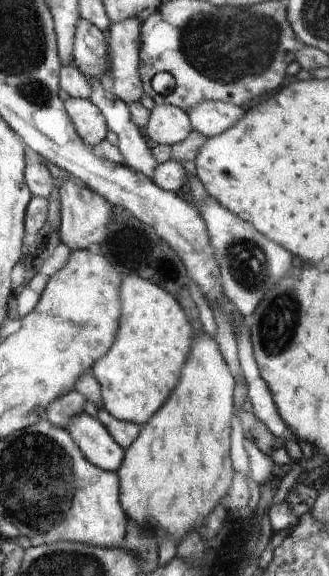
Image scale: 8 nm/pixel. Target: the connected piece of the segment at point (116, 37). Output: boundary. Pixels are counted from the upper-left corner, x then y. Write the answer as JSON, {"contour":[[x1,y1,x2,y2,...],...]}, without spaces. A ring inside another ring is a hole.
{"contour":[[127,18,113,22,107,30,108,70,113,75,112,92,125,104,140,102,143,84,140,76,140,28,139,18]]}

